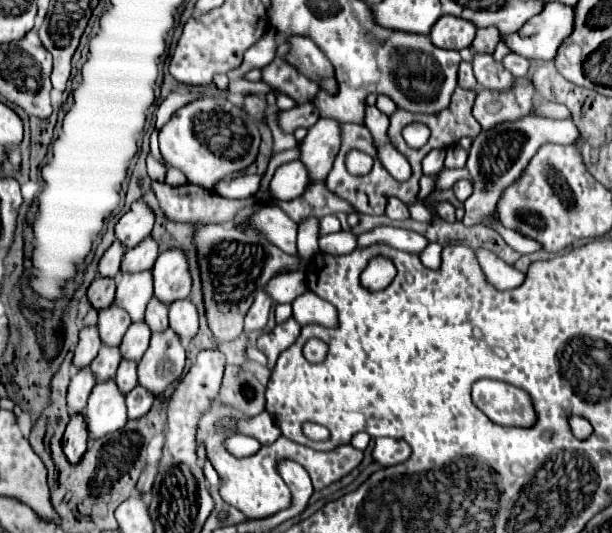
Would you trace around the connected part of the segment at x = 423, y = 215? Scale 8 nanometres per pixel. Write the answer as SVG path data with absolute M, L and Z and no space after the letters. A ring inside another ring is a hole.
M413 204L413 206L409 208L409 212L411 212L411 218L417 220L417 222L425 222L425 224L429 224L429 222L435 220L435 214L433 214L429 208L421 206L421 204L419 204L419 206Z

